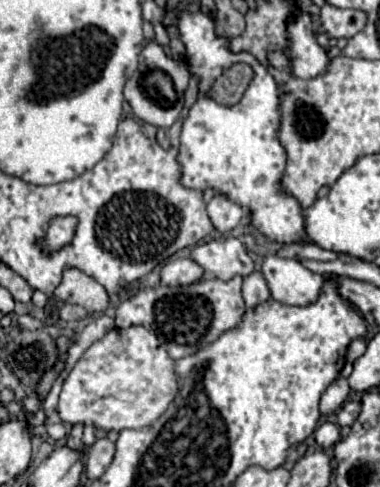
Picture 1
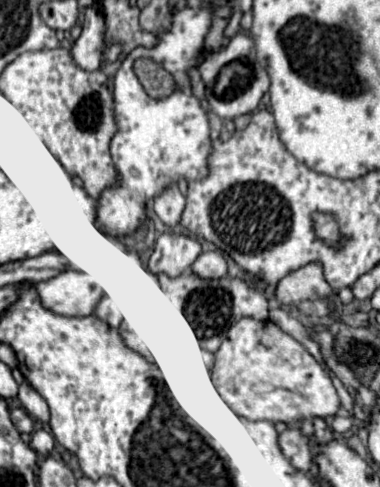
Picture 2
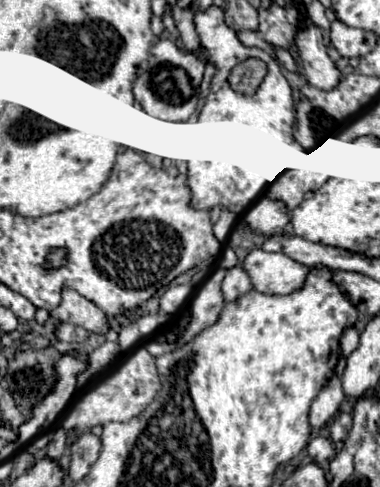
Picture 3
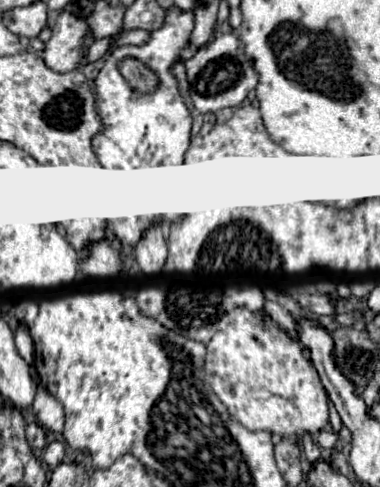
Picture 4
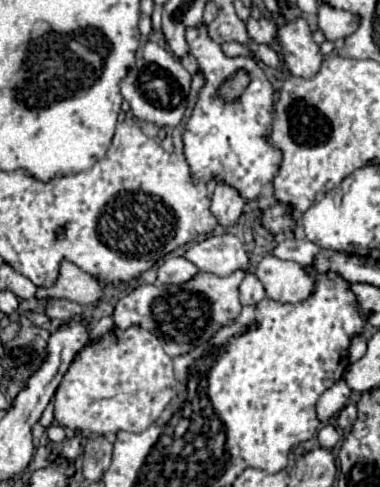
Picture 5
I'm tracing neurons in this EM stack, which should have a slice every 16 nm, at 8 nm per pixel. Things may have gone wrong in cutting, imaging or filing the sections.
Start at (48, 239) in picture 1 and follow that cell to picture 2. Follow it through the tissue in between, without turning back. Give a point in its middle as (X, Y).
(324, 226)

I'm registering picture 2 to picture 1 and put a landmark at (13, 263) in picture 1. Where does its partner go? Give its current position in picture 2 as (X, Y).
(372, 261)

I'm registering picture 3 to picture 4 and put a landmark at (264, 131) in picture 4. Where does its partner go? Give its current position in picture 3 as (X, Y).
(109, 180)

